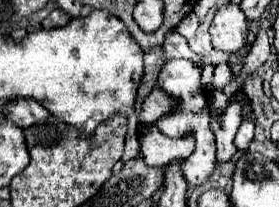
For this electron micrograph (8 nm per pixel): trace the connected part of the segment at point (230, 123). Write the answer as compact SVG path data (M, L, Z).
M230 102L220 116L212 114L212 130L216 136L216 148L218 148L216 150L218 164L230 162L238 152L238 148L234 146L234 136L238 132L240 122L242 122L242 114L240 114L238 102Z

